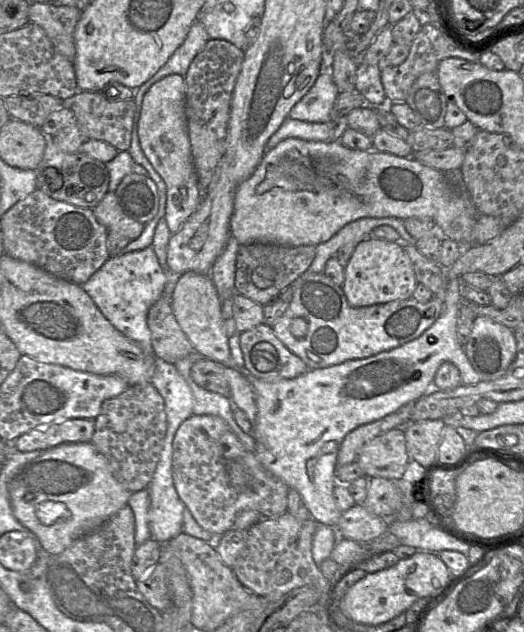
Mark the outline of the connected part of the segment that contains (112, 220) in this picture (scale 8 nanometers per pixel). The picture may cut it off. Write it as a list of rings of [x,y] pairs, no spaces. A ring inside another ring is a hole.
[[[108,191],[92,210],[100,224],[108,230],[115,230],[124,234],[131,240],[138,238],[144,229],[145,224],[135,221],[123,213],[115,191]]]

